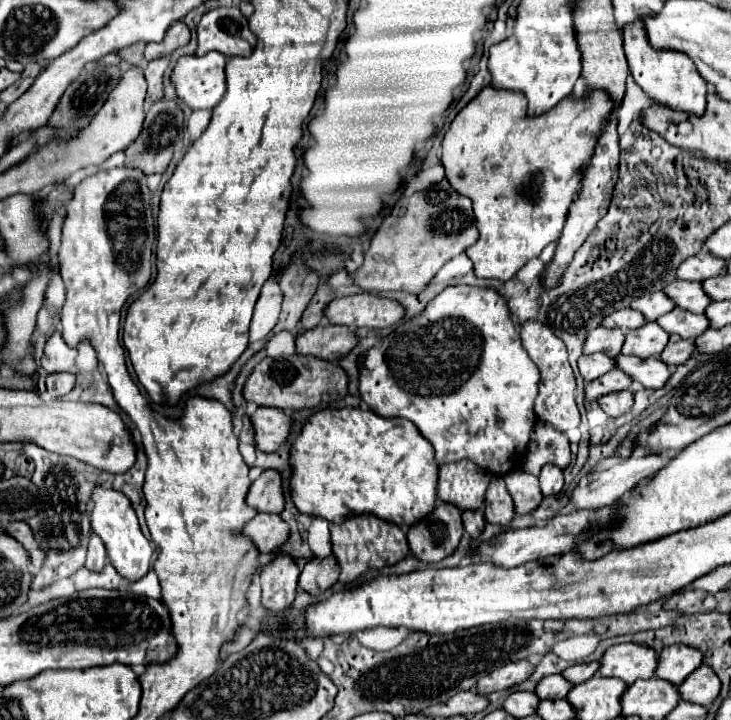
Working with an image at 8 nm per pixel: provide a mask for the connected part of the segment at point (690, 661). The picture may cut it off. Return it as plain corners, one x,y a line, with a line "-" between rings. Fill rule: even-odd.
670,645
664,647
658,657
656,675
674,685
680,685
700,665
702,665
702,651
690,645

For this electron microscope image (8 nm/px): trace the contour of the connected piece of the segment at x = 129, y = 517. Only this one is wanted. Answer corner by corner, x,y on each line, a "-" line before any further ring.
98,487
98,491
94,491
94,511
92,511
90,519
92,519
94,533
106,545
106,551
108,551
108,557
110,557
110,563
114,565
114,569
130,581
142,579
150,571
150,559
152,559
154,549
152,549
150,541
142,535
136,513
134,513
128,497
118,491

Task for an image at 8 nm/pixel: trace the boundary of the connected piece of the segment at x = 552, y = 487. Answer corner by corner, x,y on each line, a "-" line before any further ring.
546,465
542,467
542,473
540,473
540,489
542,489
542,495
544,497
554,497
562,491
564,487
564,477
562,477
562,471
554,465

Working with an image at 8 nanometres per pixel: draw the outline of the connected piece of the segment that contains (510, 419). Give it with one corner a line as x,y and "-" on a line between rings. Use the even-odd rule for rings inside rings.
470,285
446,287
440,295
436,295
426,305
426,309
418,317
402,321
394,329
394,333
382,341
382,347
378,347
378,349
372,347
360,359
360,395
362,395
362,401
368,405
370,411
374,411
376,415
380,415
384,419
410,419
418,427
420,435
432,443
432,447
436,451
438,465
470,459
472,463
476,463
478,467
482,467
484,471
488,471
492,475
510,473
524,459
526,443
530,441
530,433
532,433
532,427
534,427
534,421
536,421
532,405
534,405
534,399
538,395
538,383
540,383
540,371
534,365
534,361
528,357
528,353
524,351
524,347
520,343
520,335
516,333
516,325
510,319
510,313
508,313
508,307
506,307
504,299
492,289
480,289
480,287
470,287

